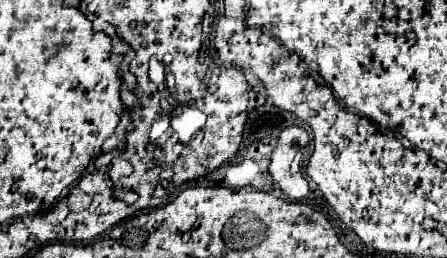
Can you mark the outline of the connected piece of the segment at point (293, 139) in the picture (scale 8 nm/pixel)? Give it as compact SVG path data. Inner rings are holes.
M286 127L278 137L276 149L272 151L268 171L290 199L300 199L308 193L308 181L298 165L300 153L308 141L308 133L302 127Z

